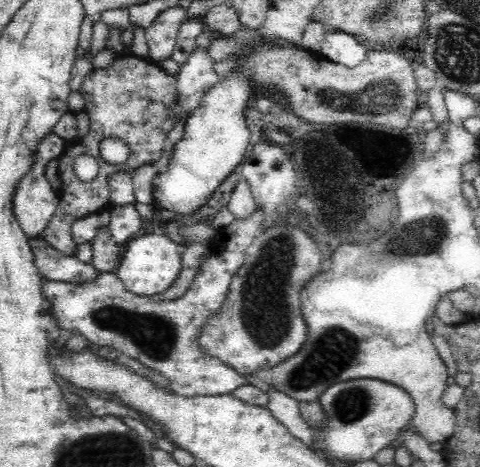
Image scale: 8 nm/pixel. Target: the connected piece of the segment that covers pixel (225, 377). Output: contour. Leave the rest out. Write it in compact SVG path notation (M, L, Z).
M256 209L255 213L251 215L251 219L233 220L229 225L217 230L216 238L209 243L209 255L198 267L183 297L179 297L175 301L155 303L150 301L148 296L133 295L133 293L127 291L127 288L119 281L117 274L112 271L97 273L97 277L91 283L81 283L81 285L43 279L40 283L40 297L50 305L52 319L56 321L63 334L72 333L72 335L84 337L86 341L97 345L97 347L115 348L116 351L138 361L145 368L161 374L165 380L169 381L169 389L178 393L178 395L195 397L195 395L221 396L231 394L239 387L250 384L251 378L238 373L227 362L223 362L221 358L209 354L201 346L199 337L201 337L203 327L213 319L213 315L217 315L221 311L225 297L229 293L231 281L235 277L237 269L243 265L246 249L249 249L249 245L261 232L264 219L264 215L261 215L260 210Z

